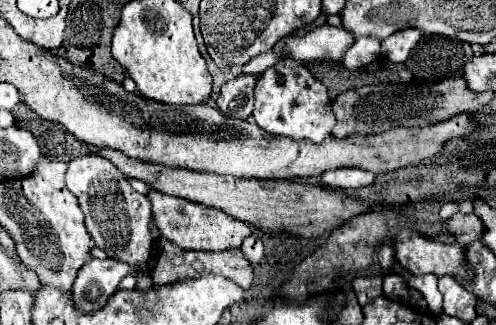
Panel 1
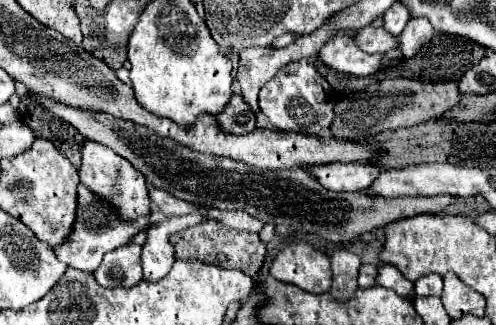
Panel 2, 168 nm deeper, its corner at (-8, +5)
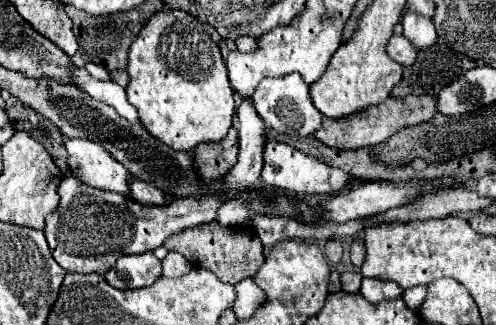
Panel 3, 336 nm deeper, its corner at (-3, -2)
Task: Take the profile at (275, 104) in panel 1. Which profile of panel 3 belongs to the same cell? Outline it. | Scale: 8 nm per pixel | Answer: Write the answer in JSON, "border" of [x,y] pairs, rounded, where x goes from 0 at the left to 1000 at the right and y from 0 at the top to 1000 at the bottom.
{"border":[[[603,222],[567,234],[567,240],[526,246],[522,265],[514,271],[506,308],[510,308],[518,351],[534,369],[534,382],[567,412],[607,425],[607,418],[627,418],[647,394],[651,351],[631,326],[631,308],[623,295],[623,265],[611,252]]]}

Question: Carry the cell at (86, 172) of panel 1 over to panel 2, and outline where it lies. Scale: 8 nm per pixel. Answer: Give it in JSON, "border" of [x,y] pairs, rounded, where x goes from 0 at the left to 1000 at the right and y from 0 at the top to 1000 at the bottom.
{"border":[[[169,434],[165,514],[157,532],[161,532],[161,563],[177,569],[177,582],[185,582],[202,612],[226,625],[238,643],[246,674],[270,680],[282,662],[302,649],[302,612],[298,612],[298,575],[294,575],[290,538],[278,520],[270,520],[266,508],[258,508],[258,495],[250,495],[250,483],[242,483],[226,458],[210,452],[202,440]]]}

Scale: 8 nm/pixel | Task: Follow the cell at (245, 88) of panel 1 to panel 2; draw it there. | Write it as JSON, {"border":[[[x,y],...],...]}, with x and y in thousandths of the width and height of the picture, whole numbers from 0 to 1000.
{"border":[[[480,286],[464,305],[456,342],[444,348],[435,372],[440,372],[444,403],[468,409],[468,415],[492,415],[504,397],[516,397],[516,354],[500,335],[488,292]]]}

